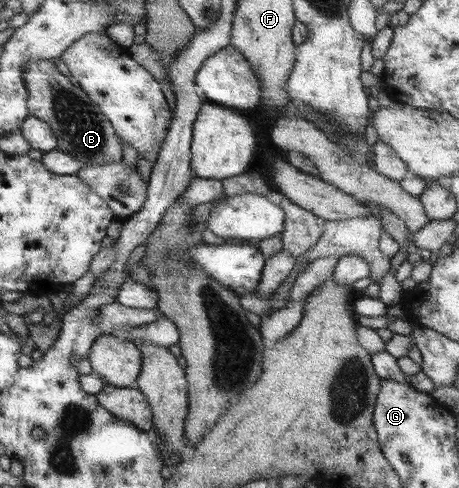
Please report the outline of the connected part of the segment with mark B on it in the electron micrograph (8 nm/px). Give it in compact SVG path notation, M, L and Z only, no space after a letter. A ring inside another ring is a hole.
M58 58L27 62L23 70L23 81L27 87L28 110L30 116L47 122L56 135L56 149L69 153L85 167L112 163L123 160L122 141L117 137L109 120L77 84L73 76L65 76L57 68Z

